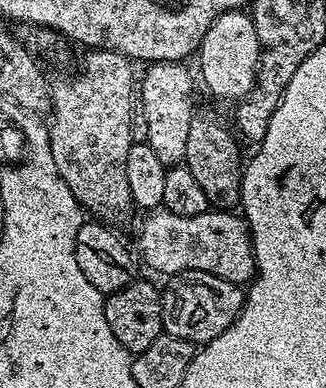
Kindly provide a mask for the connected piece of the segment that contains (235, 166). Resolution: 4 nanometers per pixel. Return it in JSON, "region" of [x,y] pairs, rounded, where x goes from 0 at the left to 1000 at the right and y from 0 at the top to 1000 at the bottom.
{"region":[[[601,286],[583,309],[561,407],[561,423],[617,477],[644,528],[693,541],[724,534],[736,518],[745,430],[742,415],[733,418],[718,343],[702,330],[699,335],[653,291]]]}

